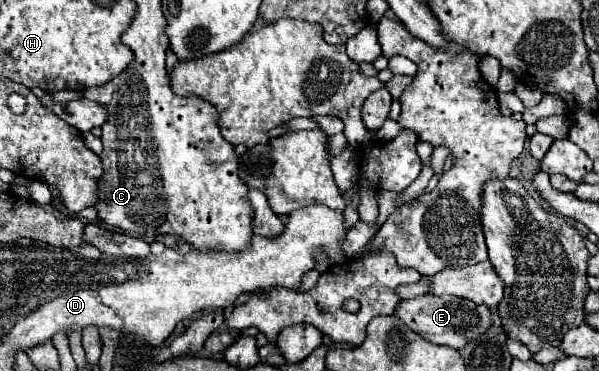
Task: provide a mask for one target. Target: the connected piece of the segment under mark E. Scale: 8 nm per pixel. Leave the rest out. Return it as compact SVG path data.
M424 294L416 296L410 300L402 300L398 304L396 316L412 328L416 334L426 338L432 344L440 346L450 346L454 350L462 350L468 342L478 340L478 336L486 334L492 318L490 318L490 308L484 304L474 304L472 300L462 300L458 296L434 296L434 294Z

